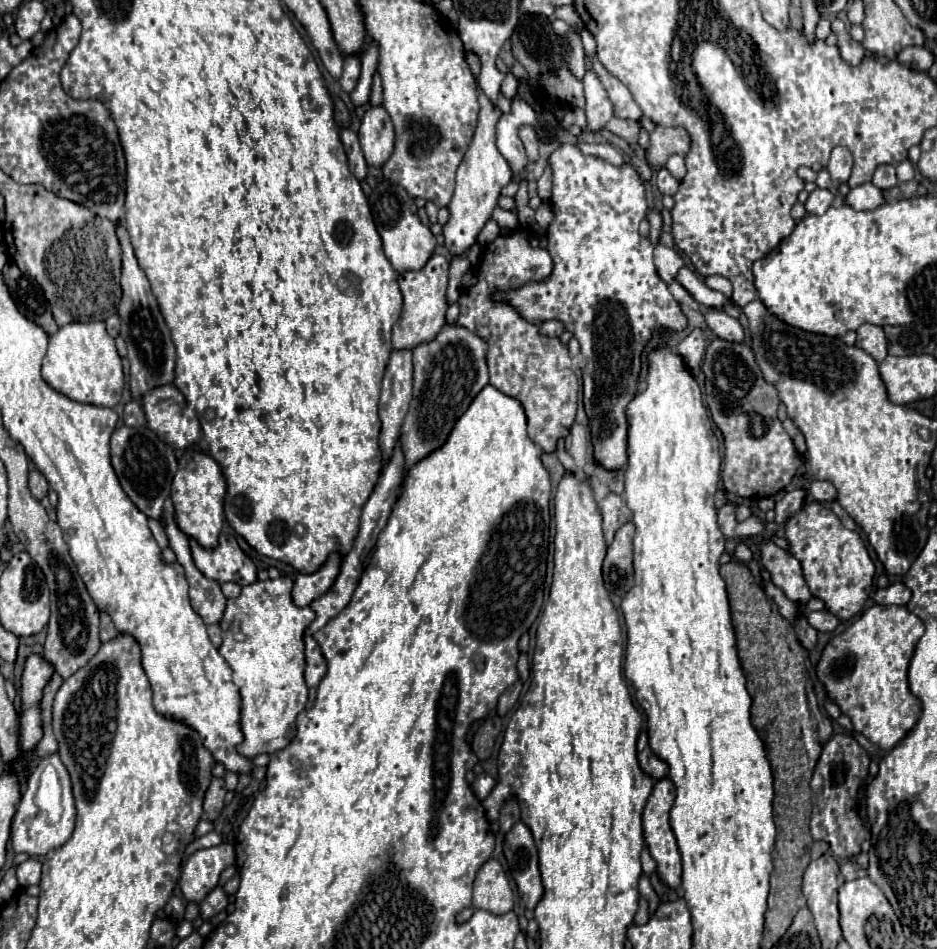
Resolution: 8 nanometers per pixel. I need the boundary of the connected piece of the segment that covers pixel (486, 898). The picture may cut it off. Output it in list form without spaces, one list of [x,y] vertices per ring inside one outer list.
[[[490,858],[476,874],[472,907],[458,914],[457,922],[466,922],[476,910],[488,910],[492,914],[506,914],[514,906],[512,888],[496,858]]]

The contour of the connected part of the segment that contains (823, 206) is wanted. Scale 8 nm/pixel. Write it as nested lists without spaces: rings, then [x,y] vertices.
[[[816,188],[812,194],[810,194],[810,198],[808,198],[808,202],[806,202],[806,210],[810,212],[810,214],[824,214],[830,206],[832,206],[832,200],[834,200],[834,194],[830,192],[830,190],[822,190],[822,188]]]

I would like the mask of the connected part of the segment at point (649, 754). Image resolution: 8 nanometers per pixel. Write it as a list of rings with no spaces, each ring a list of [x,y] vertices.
[[[642,732],[638,738],[638,762],[640,762],[642,770],[646,774],[650,774],[654,780],[660,780],[662,776],[668,774],[668,764],[652,752],[646,732]]]

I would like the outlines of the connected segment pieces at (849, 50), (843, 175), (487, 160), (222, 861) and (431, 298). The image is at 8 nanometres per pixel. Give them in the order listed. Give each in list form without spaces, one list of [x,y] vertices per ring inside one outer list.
[[[836,18],[836,20],[832,22],[832,32],[838,34],[838,46],[840,46],[842,58],[844,58],[848,64],[858,66],[858,64],[864,60],[864,48],[862,48],[862,44],[850,38],[850,34],[846,32],[844,22],[842,22],[840,18]]]
[[[836,146],[830,154],[830,162],[828,162],[828,172],[832,176],[832,182],[834,186],[838,188],[840,184],[844,184],[848,178],[850,178],[850,172],[852,172],[852,154],[848,148],[844,146]]]
[[[478,90],[478,104],[480,104],[478,126],[464,154],[464,160],[458,166],[456,190],[452,202],[448,204],[450,220],[444,224],[444,244],[452,254],[462,254],[476,242],[478,232],[484,228],[492,210],[498,204],[500,190],[512,180],[510,166],[496,148],[496,124],[502,116],[502,110],[492,100],[488,100],[488,96],[482,90]]]
[[[222,842],[220,846],[198,850],[188,856],[182,876],[178,880],[180,890],[188,902],[202,902],[208,892],[212,892],[218,884],[220,872],[236,862],[236,852],[230,842]]]
[[[432,254],[430,260],[420,270],[408,270],[398,276],[400,290],[404,296],[404,310],[398,324],[392,328],[394,348],[414,348],[420,342],[432,340],[444,326],[444,316],[448,310],[446,290],[448,290],[448,260],[442,254]]]

